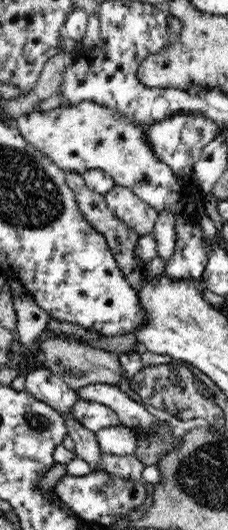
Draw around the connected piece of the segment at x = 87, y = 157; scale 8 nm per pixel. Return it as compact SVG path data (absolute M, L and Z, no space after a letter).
M81 101L71 106L61 105L49 111L35 111L31 114L16 118L16 127L20 134L36 150L45 154L56 166L64 172L77 172L83 176L87 170L103 170L111 176L116 185L126 186L138 198L149 204L157 213L171 211L175 215L176 241L174 253L166 263L165 275L169 279L201 279L208 264L208 255L205 251L205 232L201 227L201 218L206 212L206 204L210 198L200 184L198 188L189 184L170 170L156 155L148 142L146 132L149 126L145 123L133 123L121 117L117 111L107 106L91 101Z

